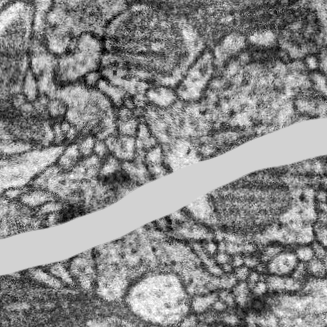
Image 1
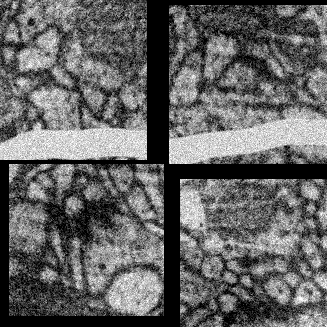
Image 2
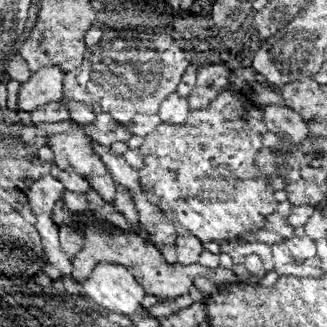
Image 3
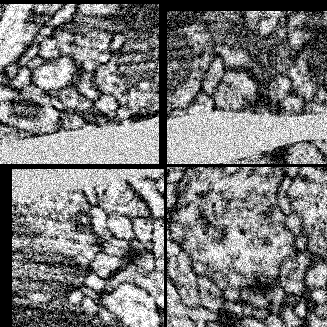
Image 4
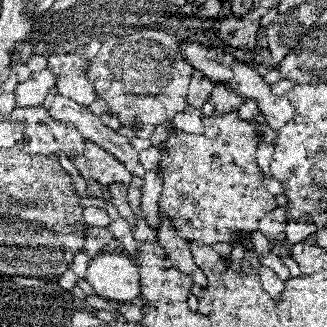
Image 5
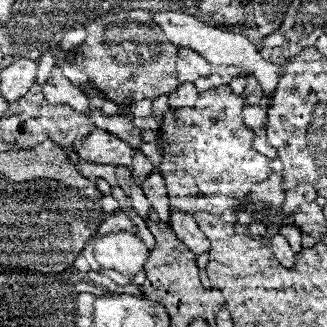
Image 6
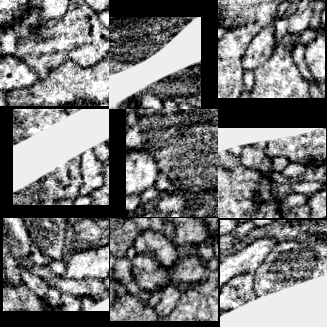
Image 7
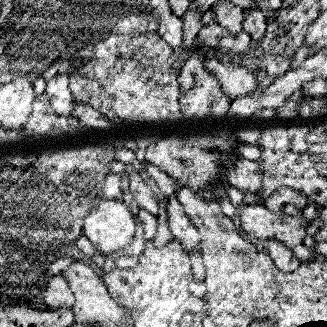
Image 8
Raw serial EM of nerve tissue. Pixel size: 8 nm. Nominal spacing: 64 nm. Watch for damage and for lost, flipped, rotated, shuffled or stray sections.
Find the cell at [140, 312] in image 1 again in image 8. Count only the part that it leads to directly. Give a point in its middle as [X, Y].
[112, 225]

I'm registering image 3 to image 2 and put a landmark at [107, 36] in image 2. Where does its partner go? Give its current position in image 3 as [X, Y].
[117, 70]

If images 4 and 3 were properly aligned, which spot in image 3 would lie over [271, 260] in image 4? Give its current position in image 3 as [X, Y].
[247, 214]

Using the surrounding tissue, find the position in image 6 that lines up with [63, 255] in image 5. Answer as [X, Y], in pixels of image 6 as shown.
[69, 237]

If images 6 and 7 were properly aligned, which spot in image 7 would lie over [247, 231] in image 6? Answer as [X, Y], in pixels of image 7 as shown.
[204, 271]

